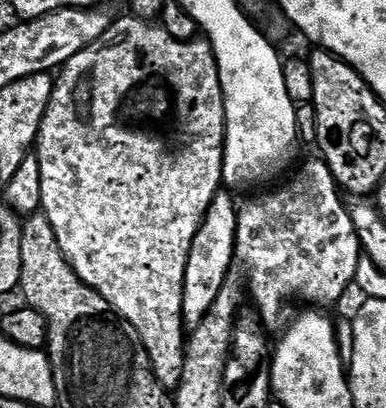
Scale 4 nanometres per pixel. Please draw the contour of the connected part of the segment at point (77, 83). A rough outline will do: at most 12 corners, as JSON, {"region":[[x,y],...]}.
{"region":[[116,17],[58,71],[41,210],[183,379],[223,186],[210,42]]}

